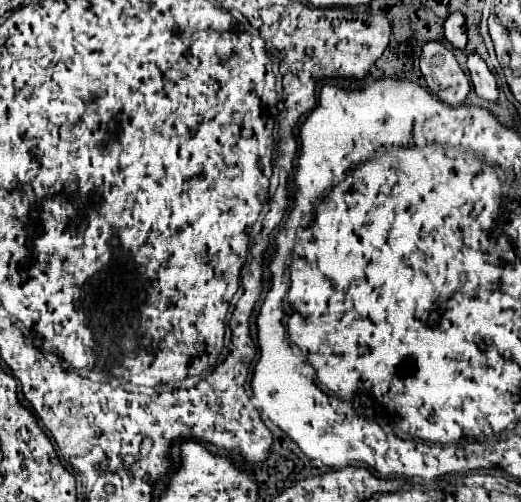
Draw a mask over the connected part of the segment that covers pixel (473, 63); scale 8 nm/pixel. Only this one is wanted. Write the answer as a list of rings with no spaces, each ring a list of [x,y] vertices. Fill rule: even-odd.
[[[471,54],[467,58],[467,68],[469,68],[469,76],[471,76],[477,96],[487,102],[497,102],[497,98],[499,98],[497,82],[495,82],[495,76],[489,72],[487,64],[479,56]]]

